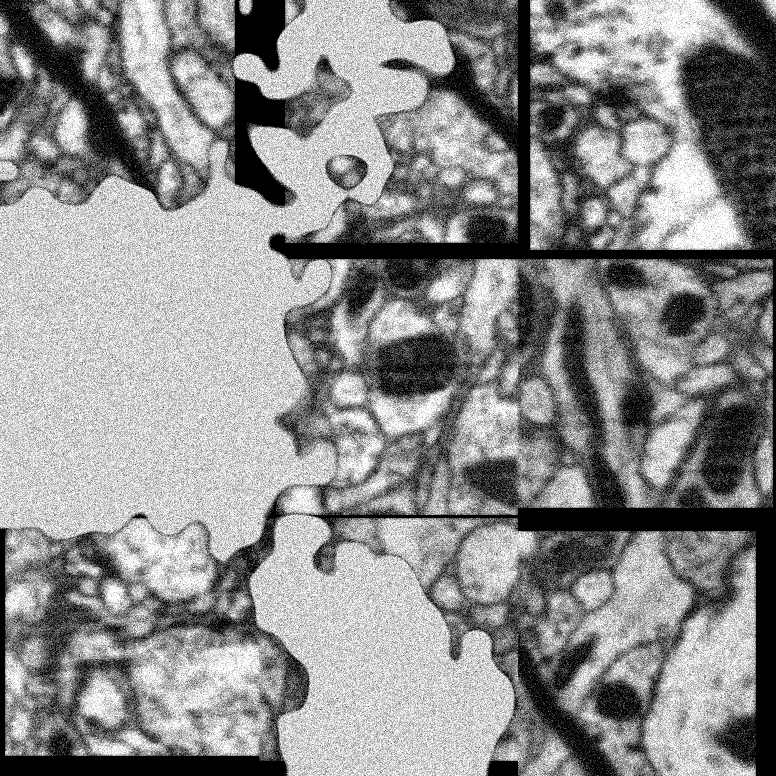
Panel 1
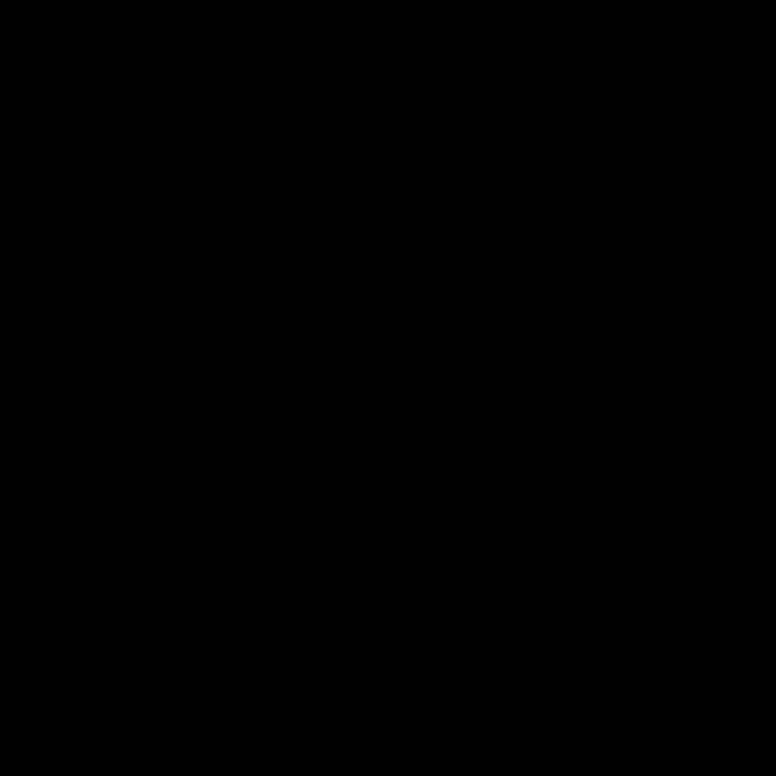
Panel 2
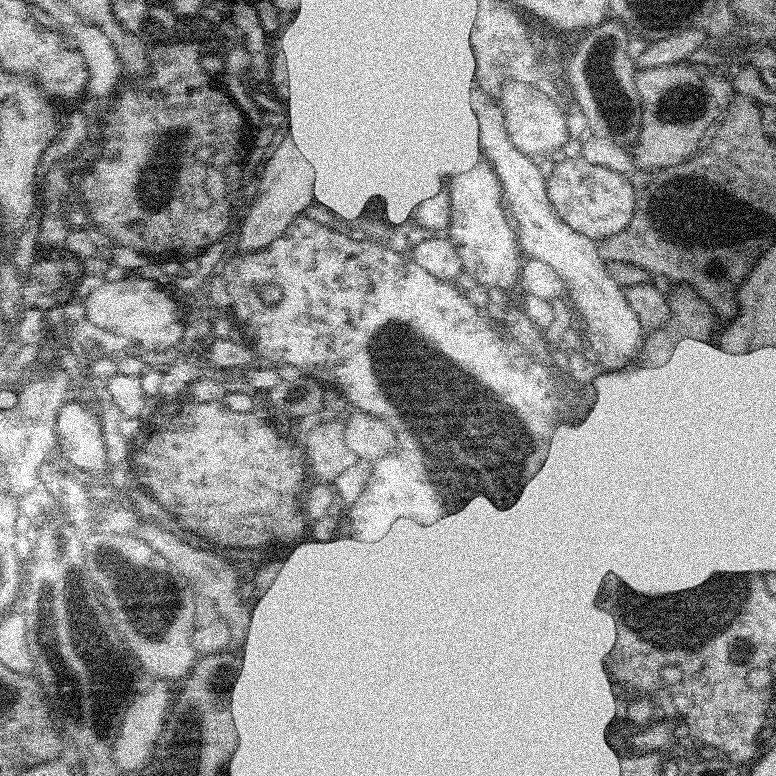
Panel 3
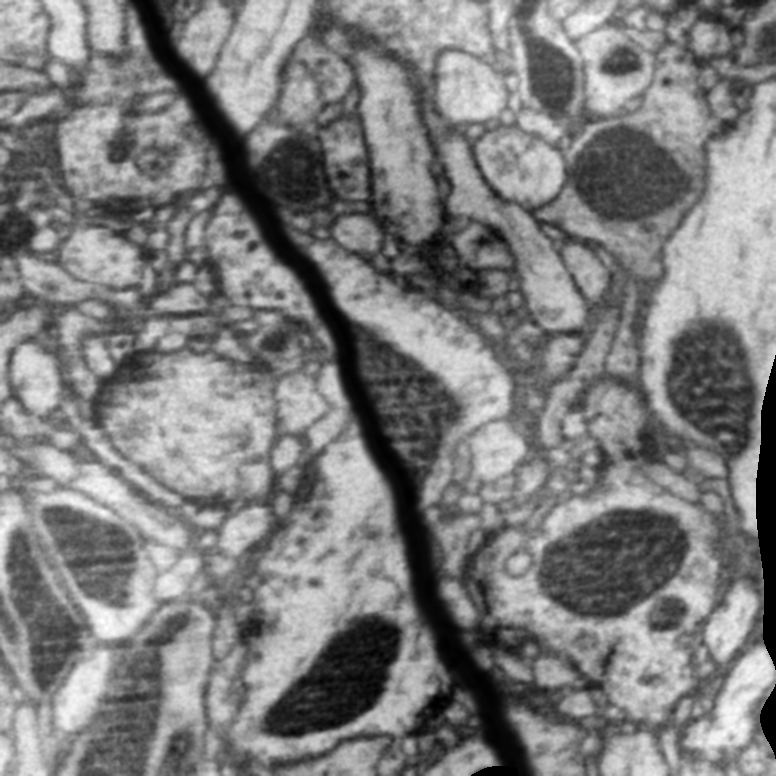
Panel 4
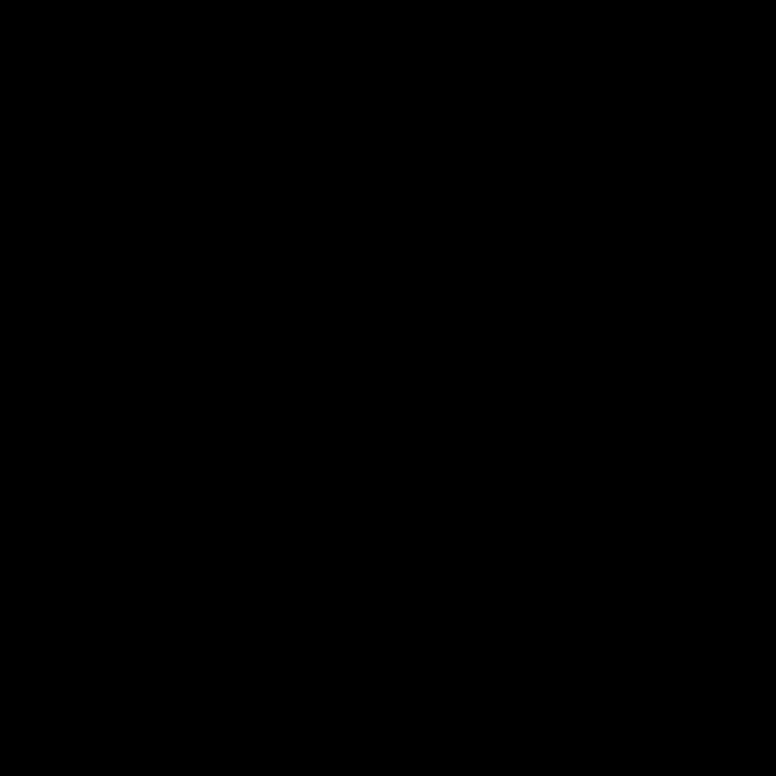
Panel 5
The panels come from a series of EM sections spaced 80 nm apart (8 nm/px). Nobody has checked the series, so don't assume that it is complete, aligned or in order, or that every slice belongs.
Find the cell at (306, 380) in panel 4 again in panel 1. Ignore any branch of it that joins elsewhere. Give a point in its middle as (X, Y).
(600, 149)

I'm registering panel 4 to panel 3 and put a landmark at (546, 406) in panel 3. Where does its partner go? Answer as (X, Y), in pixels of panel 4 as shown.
(463, 372)

